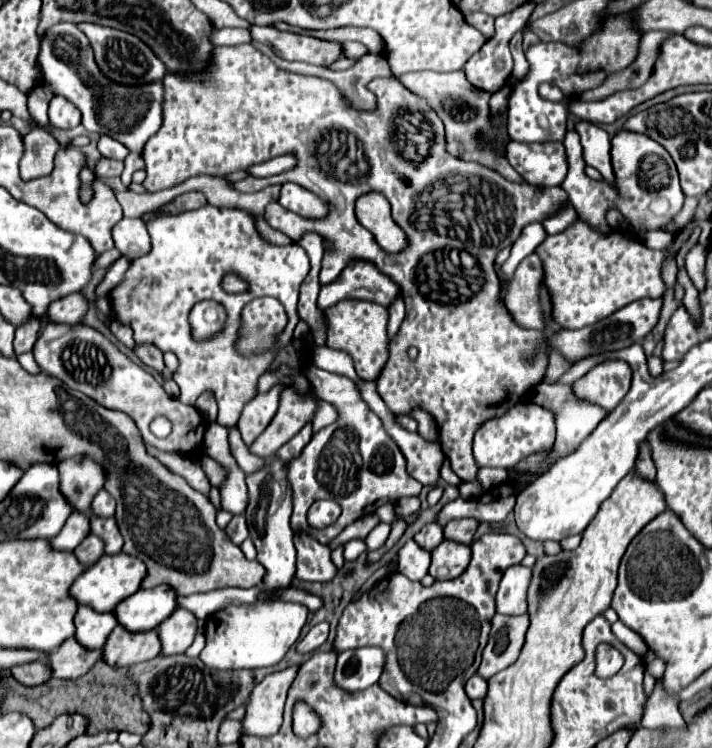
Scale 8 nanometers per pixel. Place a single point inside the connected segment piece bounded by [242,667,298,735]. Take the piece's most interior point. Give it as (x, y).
(264, 714)

